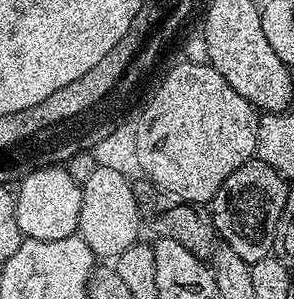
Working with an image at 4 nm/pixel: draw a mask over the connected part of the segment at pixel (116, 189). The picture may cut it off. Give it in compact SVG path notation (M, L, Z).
M97 166L96 171L90 173L90 177L80 188L82 209L78 234L86 241L93 254L104 261L115 260L116 256L130 249L130 245L134 245L141 238L136 195L122 172L123 170L115 167Z

